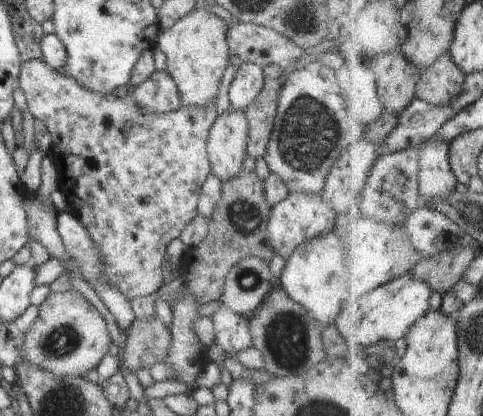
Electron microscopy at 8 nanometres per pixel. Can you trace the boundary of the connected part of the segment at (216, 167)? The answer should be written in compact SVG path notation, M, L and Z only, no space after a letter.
M228 112L218 116L209 130L206 152L212 174L223 184L239 176L246 158L248 125L243 113Z

